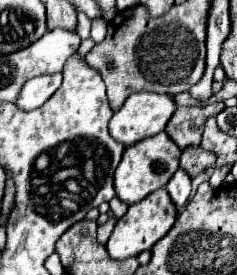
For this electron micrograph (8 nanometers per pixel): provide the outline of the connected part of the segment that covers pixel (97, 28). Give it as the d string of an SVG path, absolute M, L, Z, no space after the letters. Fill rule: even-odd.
M101 19L92 20L90 37L95 43L100 43L104 40L107 33L107 23Z

